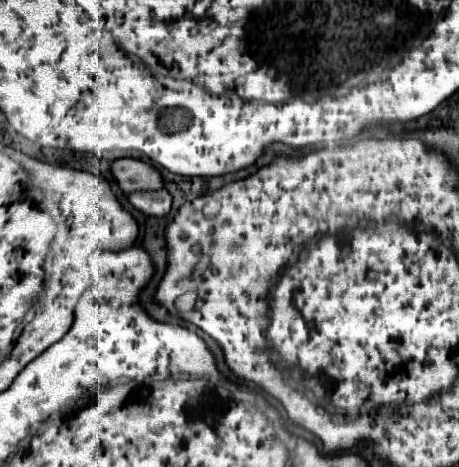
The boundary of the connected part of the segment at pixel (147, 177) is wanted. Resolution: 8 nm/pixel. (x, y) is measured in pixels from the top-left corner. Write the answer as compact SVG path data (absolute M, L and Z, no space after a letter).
M135 158L113 160L111 174L123 192L163 188L161 174L151 164L135 160Z

